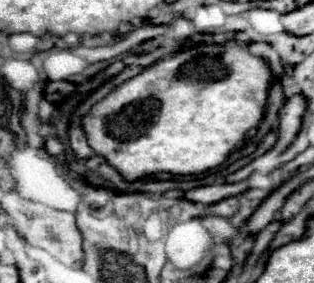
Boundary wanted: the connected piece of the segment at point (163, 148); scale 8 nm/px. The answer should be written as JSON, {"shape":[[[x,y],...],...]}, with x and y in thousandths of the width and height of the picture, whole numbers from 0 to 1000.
{"shape":[[[732,138],[720,152],[624,159],[497,216],[446,265],[357,314],[357,329],[293,378],[261,442],[280,512],[312,548],[338,555],[338,569],[363,583],[408,640],[503,604],[624,618],[713,576],[713,562],[783,484],[783,470],[822,449],[841,413],[866,279],[866,237],[847,223],[847,208],[803,194],[790,180],[790,152]]]}

